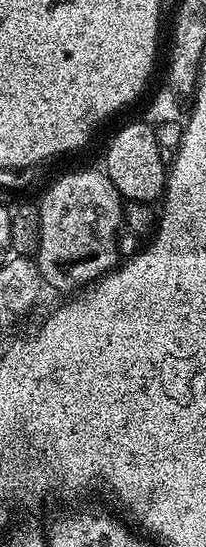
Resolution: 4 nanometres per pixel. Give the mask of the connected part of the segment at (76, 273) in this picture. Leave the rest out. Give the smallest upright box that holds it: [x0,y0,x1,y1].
[36,168,123,291]

